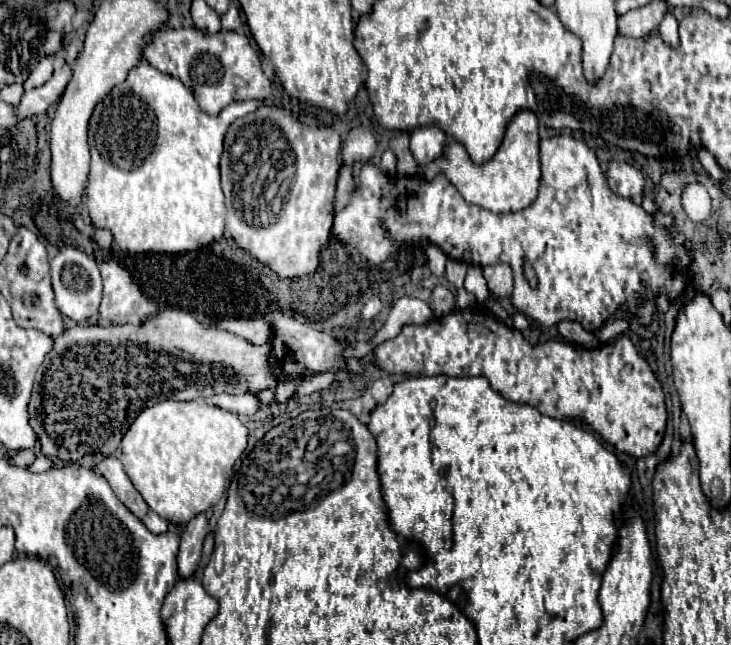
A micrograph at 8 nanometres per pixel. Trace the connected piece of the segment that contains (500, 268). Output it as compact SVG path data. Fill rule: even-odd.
M505 263L483 267L483 277L487 279L489 291L495 299L503 299L503 297L511 295L511 291L513 291L513 273L511 273L511 267L507 267Z

